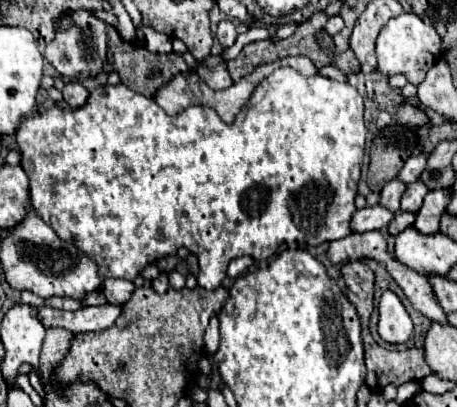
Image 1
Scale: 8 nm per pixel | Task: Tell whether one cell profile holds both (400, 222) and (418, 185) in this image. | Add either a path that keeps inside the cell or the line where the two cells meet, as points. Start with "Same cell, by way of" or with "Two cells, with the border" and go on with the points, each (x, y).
Two cells, with the border (400, 211), (416, 213)

